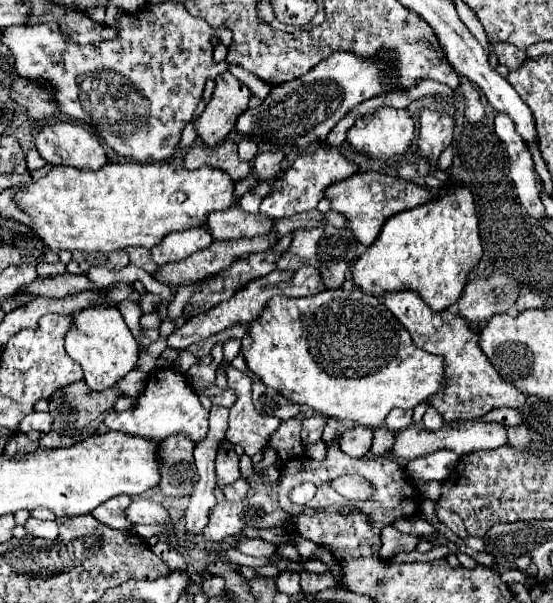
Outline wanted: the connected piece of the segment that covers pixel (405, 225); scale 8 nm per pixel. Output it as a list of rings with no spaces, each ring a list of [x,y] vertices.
[[[456,187],[452,195],[440,195],[426,207],[394,215],[382,235],[350,269],[350,277],[368,295],[382,297],[388,291],[416,291],[430,309],[446,311],[460,299],[468,273],[480,257],[482,245],[474,197],[468,187]]]

